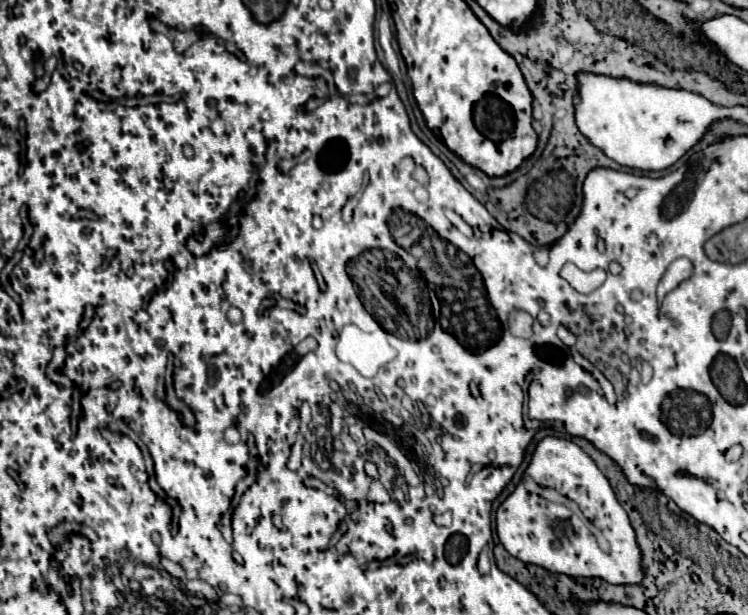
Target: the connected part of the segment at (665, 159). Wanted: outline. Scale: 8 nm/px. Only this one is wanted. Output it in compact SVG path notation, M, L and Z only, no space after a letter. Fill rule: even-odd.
M580 73L578 81L578 129L604 155L640 171L662 171L672 167L706 137L716 117L732 117L732 113L692 113L692 109L704 109L708 103L698 103L698 99L688 99L682 91L666 91L658 85L636 85L628 79L592 73Z

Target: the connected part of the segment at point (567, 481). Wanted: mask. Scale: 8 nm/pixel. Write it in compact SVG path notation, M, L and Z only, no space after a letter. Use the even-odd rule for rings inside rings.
M544 437L536 445L526 475L540 487L556 489L560 495L574 501L580 507L580 515L562 503L548 501L538 493L526 491L524 485L518 485L496 511L498 539L510 555L558 575L598 577L612 585L640 585L646 579L642 551L628 513L618 503L608 479L576 443L558 437ZM596 531L602 531L610 545L610 553L600 549Z

